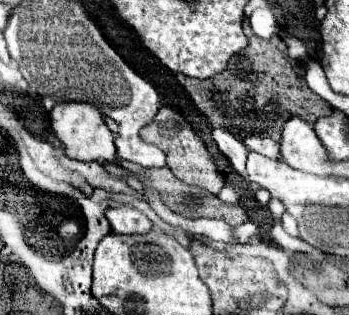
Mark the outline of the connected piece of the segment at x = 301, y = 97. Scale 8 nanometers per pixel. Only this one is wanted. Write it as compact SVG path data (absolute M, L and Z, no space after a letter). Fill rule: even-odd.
M247 19L243 21L243 31L249 37L249 45L229 59L229 65L223 73L217 73L205 81L191 79L181 73L175 75L183 89L191 95L197 109L209 117L213 125L227 129L239 139L245 139L247 135L267 135L279 141L279 131L291 115L307 119L309 125L313 125L319 117L327 117L331 107L307 87L303 79L305 67L287 55L287 45L283 39L279 35L259 39L255 33L251 33ZM245 57L249 65L245 65Z

